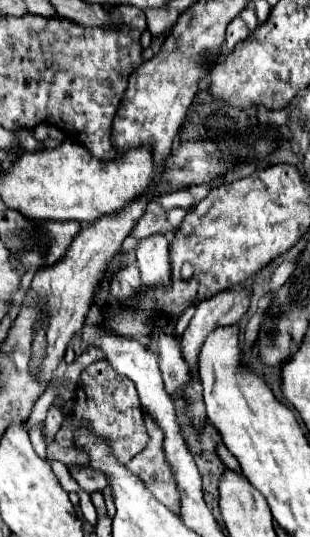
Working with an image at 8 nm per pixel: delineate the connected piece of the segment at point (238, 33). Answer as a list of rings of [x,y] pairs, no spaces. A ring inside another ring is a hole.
[[[237,17],[235,21],[231,21],[229,23],[229,27],[227,27],[227,41],[225,41],[225,49],[227,51],[231,51],[239,41],[243,41],[243,39],[247,39],[249,37],[249,27],[245,25],[245,21],[241,19],[241,17]]]

